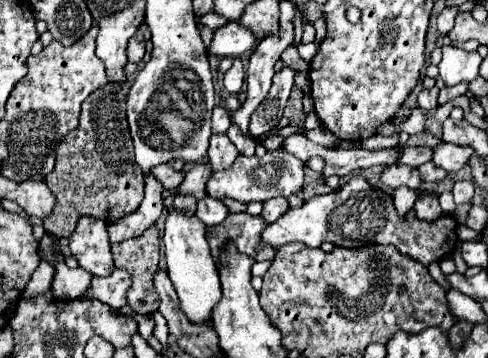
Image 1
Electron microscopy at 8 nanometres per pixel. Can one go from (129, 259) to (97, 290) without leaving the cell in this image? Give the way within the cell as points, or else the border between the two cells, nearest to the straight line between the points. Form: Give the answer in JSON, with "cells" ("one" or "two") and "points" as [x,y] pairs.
{"cells":"two","points":[[116,269],[128,270],[129,274],[131,274],[132,276],[132,287],[130,287],[128,291],[129,305]]}

